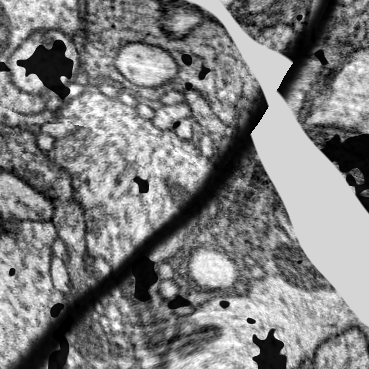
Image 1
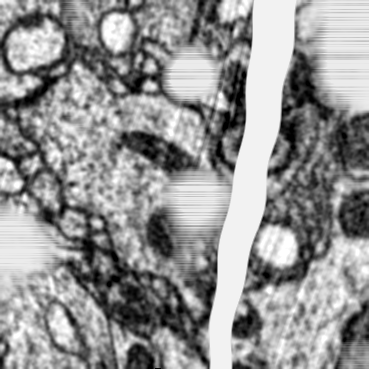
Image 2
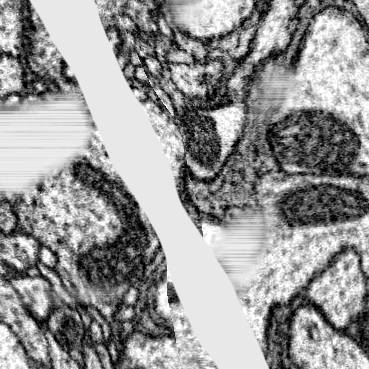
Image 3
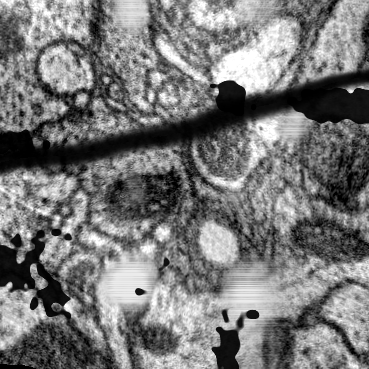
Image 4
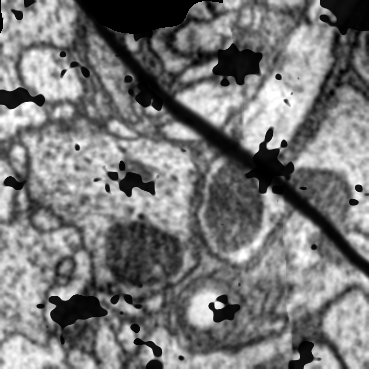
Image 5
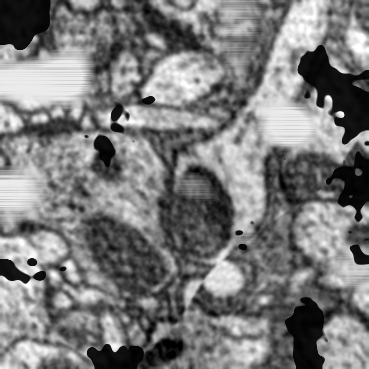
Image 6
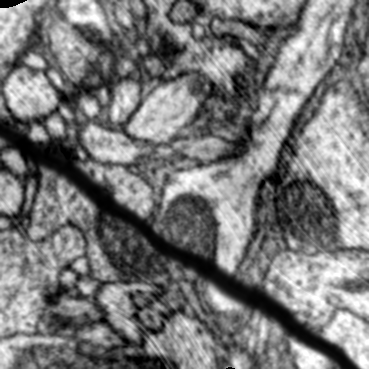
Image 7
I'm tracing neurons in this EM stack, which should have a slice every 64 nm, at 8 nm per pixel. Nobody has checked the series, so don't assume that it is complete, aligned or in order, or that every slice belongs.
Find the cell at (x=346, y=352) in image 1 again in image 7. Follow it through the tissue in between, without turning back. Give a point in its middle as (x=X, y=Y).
(x=359, y=341)

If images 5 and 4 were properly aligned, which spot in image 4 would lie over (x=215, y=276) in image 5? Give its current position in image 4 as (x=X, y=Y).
(x=212, y=210)

